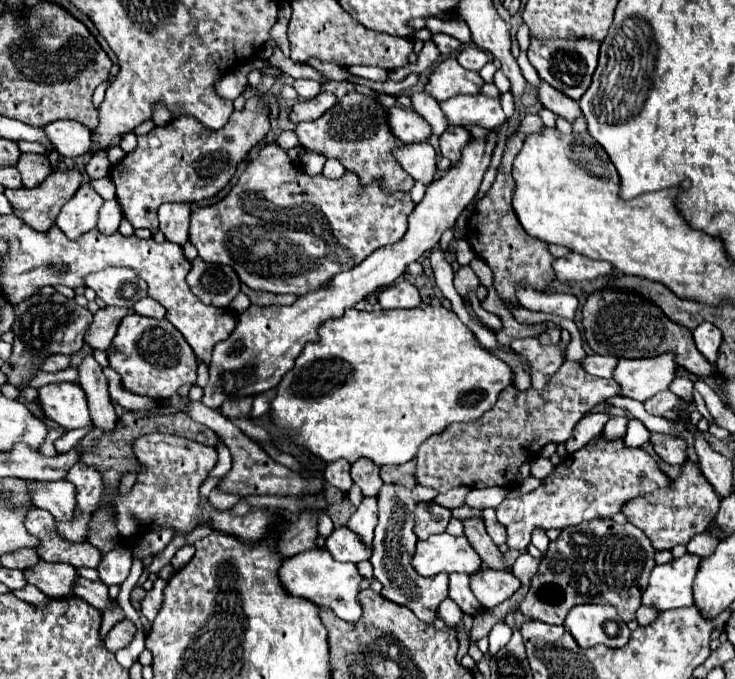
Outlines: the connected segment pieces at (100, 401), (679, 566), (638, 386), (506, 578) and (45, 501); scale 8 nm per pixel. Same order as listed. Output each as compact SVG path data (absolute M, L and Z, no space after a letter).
M90 354L84 358L84 362L78 366L80 370L80 380L78 384L88 396L88 408L94 418L94 426L100 428L104 434L112 434L118 422L118 414L114 410L114 404L108 394L108 380L102 374L100 364L94 360Z
M684 554L668 564L652 570L648 588L642 594L642 604L654 604L658 610L686 608L694 604L692 584L700 568L700 556Z
M666 352L654 358L622 358L614 370L614 380L622 386L622 396L644 402L656 392L668 390L676 372L676 356L674 352Z
M480 570L470 576L470 590L484 604L484 608L494 608L506 598L510 598L520 588L520 580L512 572L502 570Z
M68 480L58 482L36 482L30 486L30 496L34 506L48 510L56 522L74 522L76 520L76 494L78 490L70 486Z

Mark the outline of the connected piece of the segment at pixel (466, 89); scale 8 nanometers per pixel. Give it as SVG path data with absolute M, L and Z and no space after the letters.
M446 58L430 74L426 92L438 102L458 96L458 94L480 94L484 80L478 72L464 70L456 58Z

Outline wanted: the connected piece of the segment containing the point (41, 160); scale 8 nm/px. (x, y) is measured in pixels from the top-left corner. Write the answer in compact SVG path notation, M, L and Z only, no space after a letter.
M22 154L16 168L22 174L24 188L38 186L52 172L52 164L50 164L48 156L44 156L44 154Z

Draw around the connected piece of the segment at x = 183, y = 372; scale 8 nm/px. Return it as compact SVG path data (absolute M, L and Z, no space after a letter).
M138 314L126 316L106 352L110 366L120 374L122 388L132 394L148 396L152 400L168 400L180 386L196 384L194 352L168 320L154 320Z

